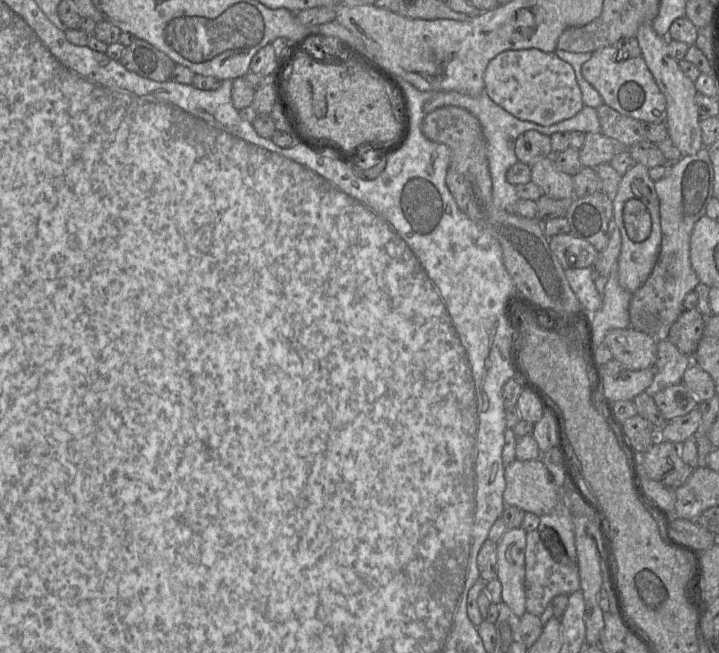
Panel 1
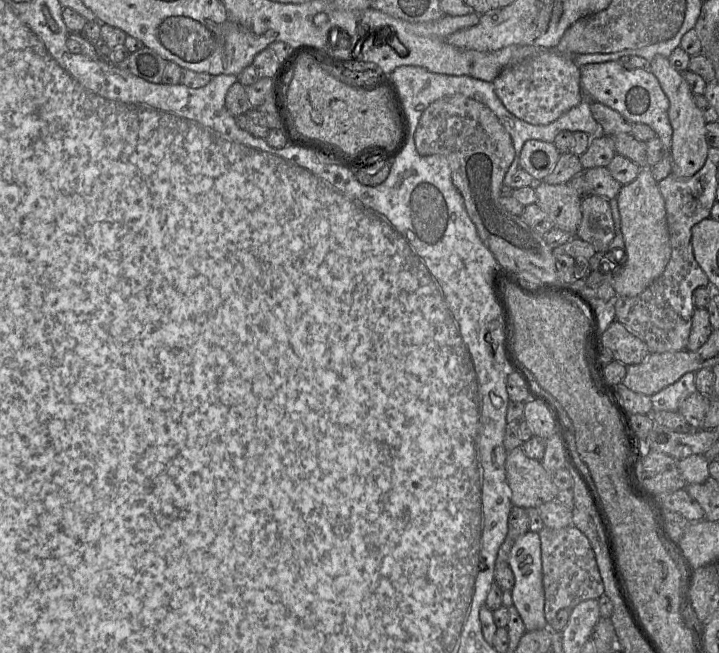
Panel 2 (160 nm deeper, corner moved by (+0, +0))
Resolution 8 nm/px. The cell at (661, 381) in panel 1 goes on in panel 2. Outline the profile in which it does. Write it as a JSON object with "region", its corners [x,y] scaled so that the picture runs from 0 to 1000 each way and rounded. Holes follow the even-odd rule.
{"region":[[[957,570],[939,587],[904,608],[908,628],[943,631],[946,619],[967,600],[967,571]]]}

